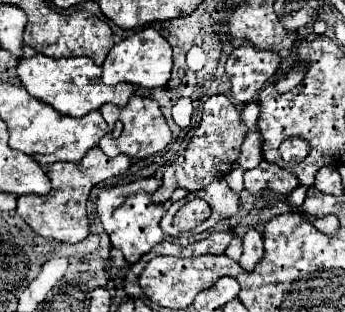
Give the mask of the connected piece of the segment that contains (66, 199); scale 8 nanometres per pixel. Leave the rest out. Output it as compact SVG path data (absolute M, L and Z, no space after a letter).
M99 147L89 149L89 153L79 163L51 163L47 167L47 177L53 183L53 189L45 197L19 197L17 213L19 217L41 237L49 237L63 243L79 243L89 235L89 219L87 219L87 199L95 185L111 179L115 175L123 175L131 165L127 155L117 155L109 159Z

